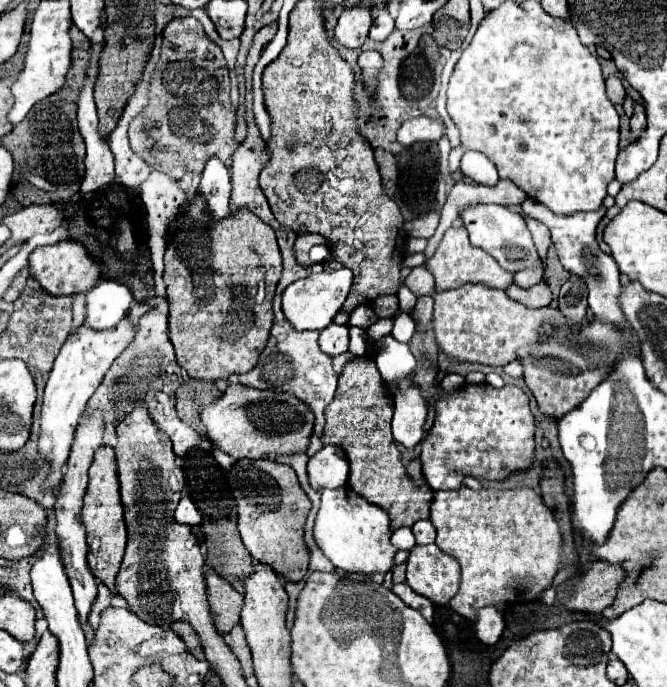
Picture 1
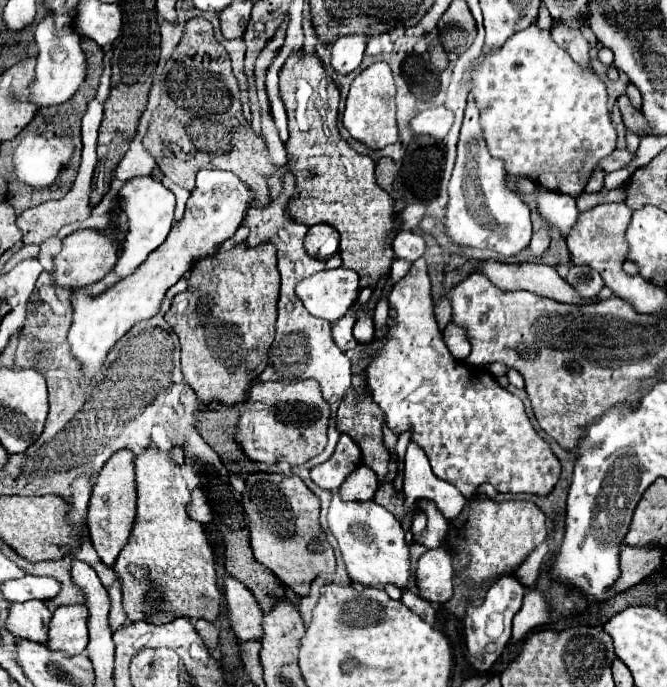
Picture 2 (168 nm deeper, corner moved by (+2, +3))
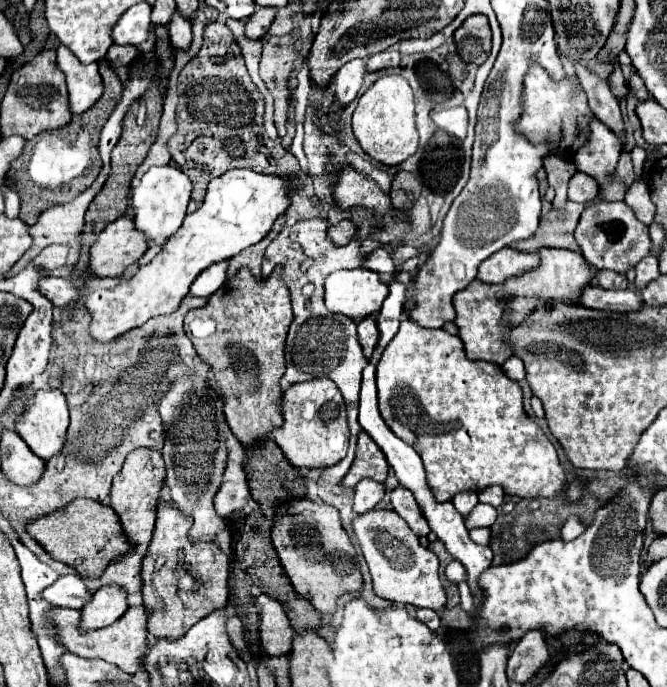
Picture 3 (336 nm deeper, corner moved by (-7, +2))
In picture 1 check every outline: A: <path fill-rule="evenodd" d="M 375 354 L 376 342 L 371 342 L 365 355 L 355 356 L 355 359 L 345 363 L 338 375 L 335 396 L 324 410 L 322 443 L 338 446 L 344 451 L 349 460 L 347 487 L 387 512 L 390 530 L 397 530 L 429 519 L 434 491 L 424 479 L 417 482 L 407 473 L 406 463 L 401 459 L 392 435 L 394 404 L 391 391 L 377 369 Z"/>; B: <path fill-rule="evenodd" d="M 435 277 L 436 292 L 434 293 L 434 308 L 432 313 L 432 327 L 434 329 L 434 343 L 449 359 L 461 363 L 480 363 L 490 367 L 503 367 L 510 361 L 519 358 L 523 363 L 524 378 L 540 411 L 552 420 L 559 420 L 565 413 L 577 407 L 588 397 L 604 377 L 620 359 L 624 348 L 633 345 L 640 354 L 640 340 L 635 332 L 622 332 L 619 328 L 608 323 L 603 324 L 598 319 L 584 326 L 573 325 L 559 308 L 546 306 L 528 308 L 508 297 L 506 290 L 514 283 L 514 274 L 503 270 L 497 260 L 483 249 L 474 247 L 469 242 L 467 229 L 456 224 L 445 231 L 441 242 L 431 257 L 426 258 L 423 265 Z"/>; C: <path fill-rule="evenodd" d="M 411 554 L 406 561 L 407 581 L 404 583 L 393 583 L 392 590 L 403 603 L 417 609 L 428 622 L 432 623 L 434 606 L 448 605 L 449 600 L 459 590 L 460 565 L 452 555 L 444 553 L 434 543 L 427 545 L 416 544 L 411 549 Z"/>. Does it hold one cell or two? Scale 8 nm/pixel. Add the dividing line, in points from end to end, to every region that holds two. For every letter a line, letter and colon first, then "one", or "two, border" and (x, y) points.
A: one
B: two, border (505, 291), (498, 288), (490, 288), (482, 283), (467, 282), (457, 288), (436, 292)
C: two, border (406, 581), (416, 592), (422, 594), (434, 605)

